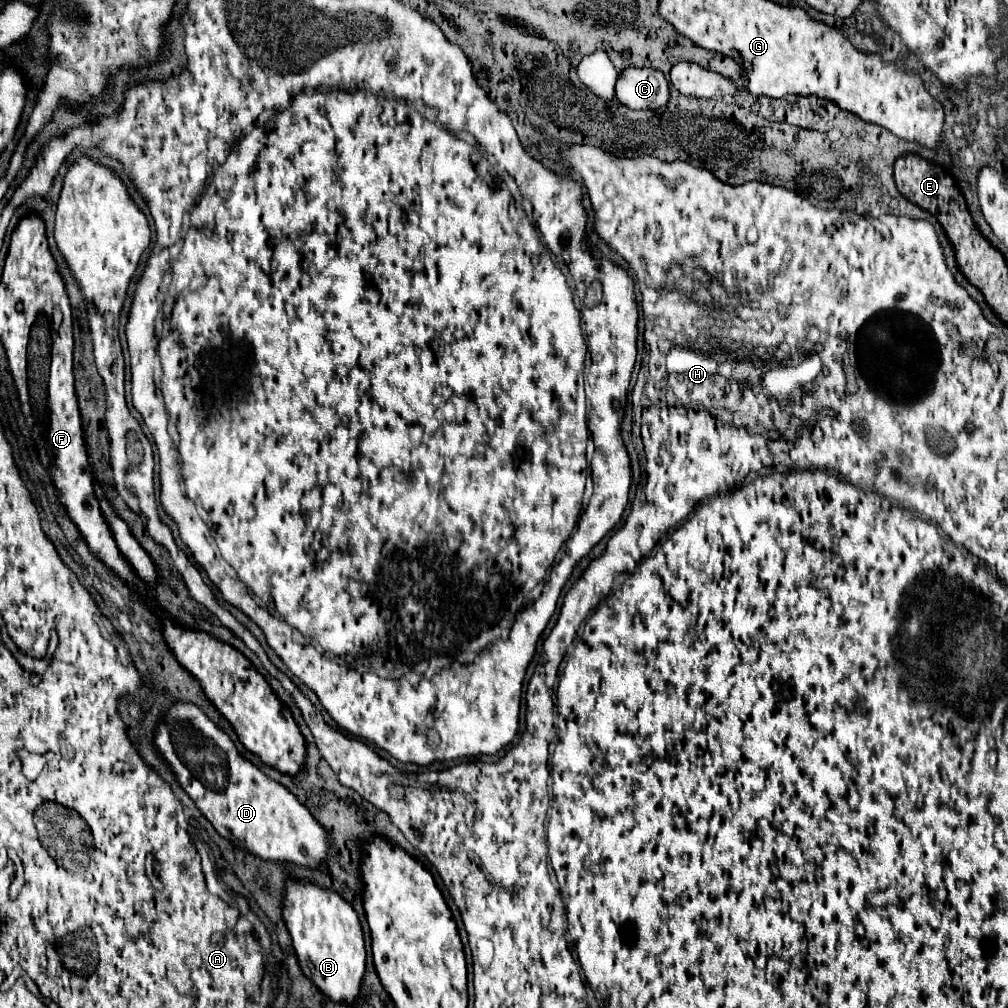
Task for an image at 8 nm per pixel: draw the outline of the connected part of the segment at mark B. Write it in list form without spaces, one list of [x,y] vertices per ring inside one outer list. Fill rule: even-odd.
[[[290,881],[282,915],[304,975],[336,1005],[352,1007],[360,997],[366,975],[364,933],[352,905],[338,893],[326,891],[310,881]]]

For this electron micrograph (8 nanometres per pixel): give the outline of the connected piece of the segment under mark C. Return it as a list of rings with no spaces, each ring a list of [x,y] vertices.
[[[628,67],[618,79],[616,95],[634,111],[664,111],[670,103],[670,83],[662,71]]]

